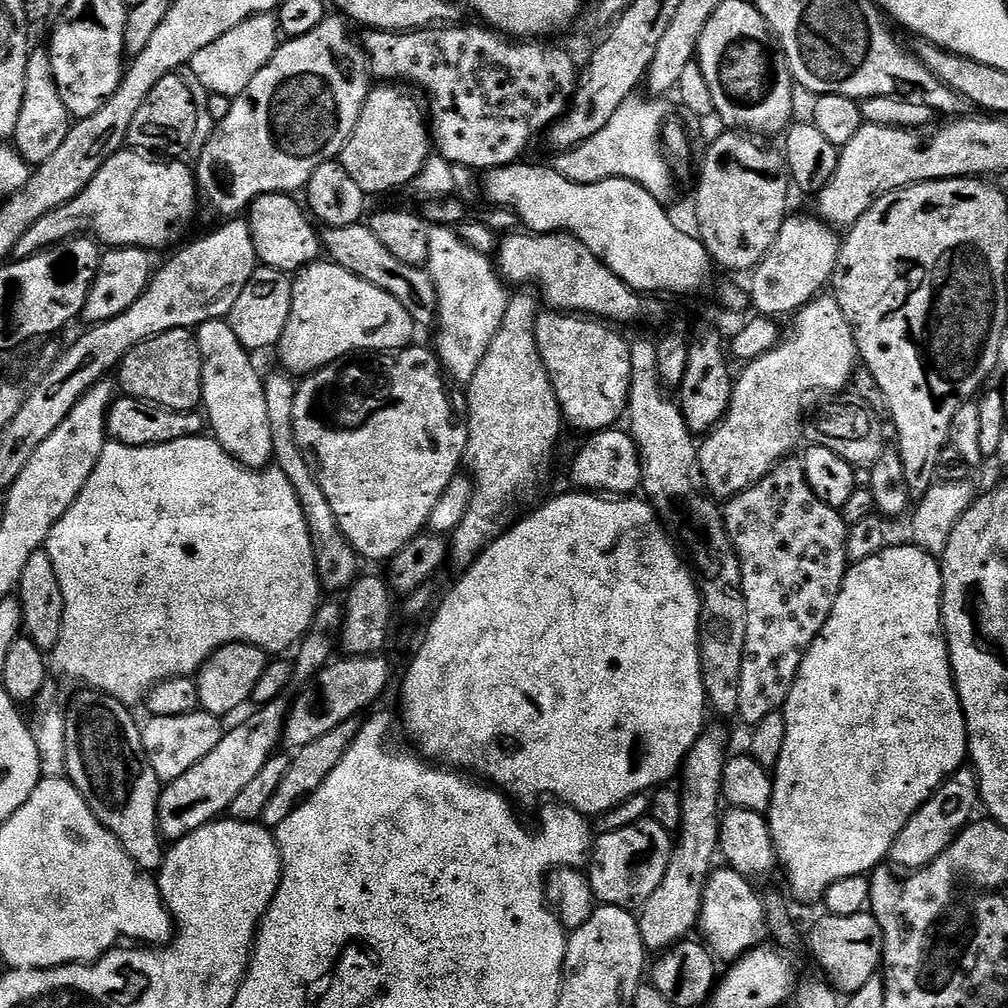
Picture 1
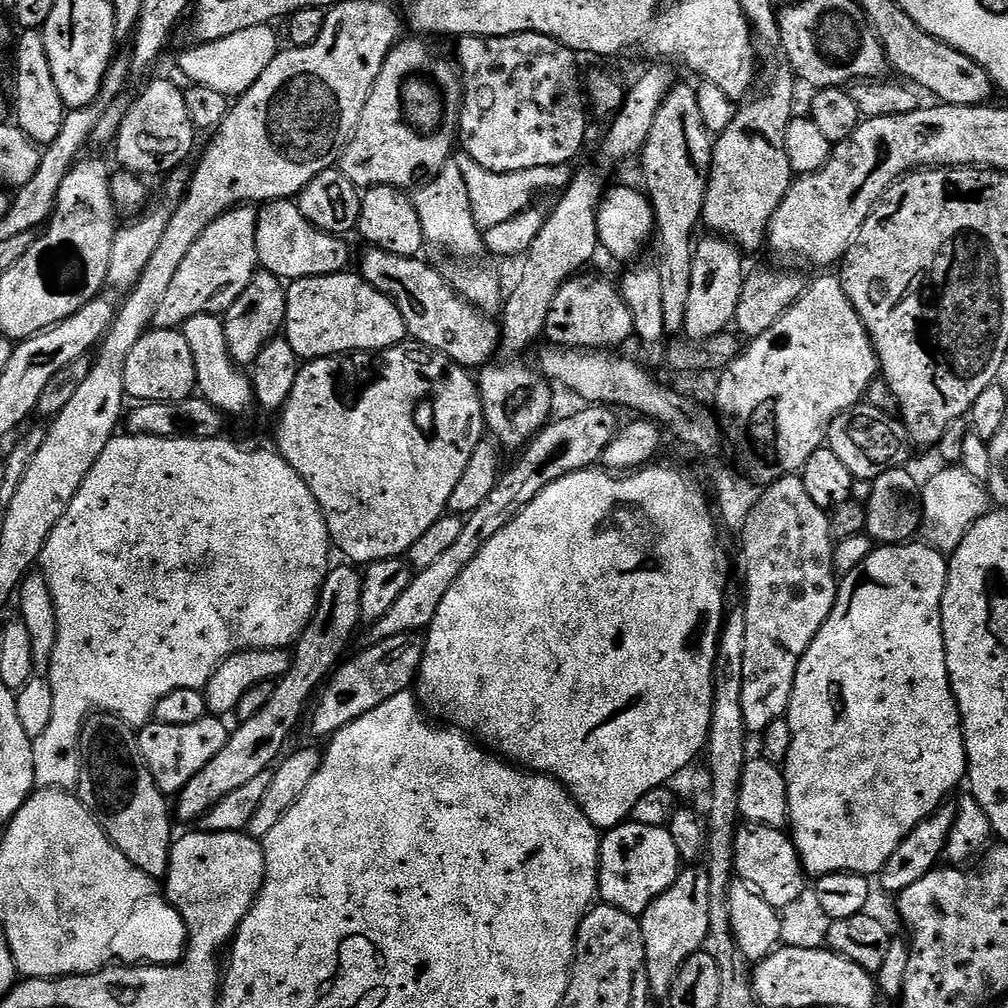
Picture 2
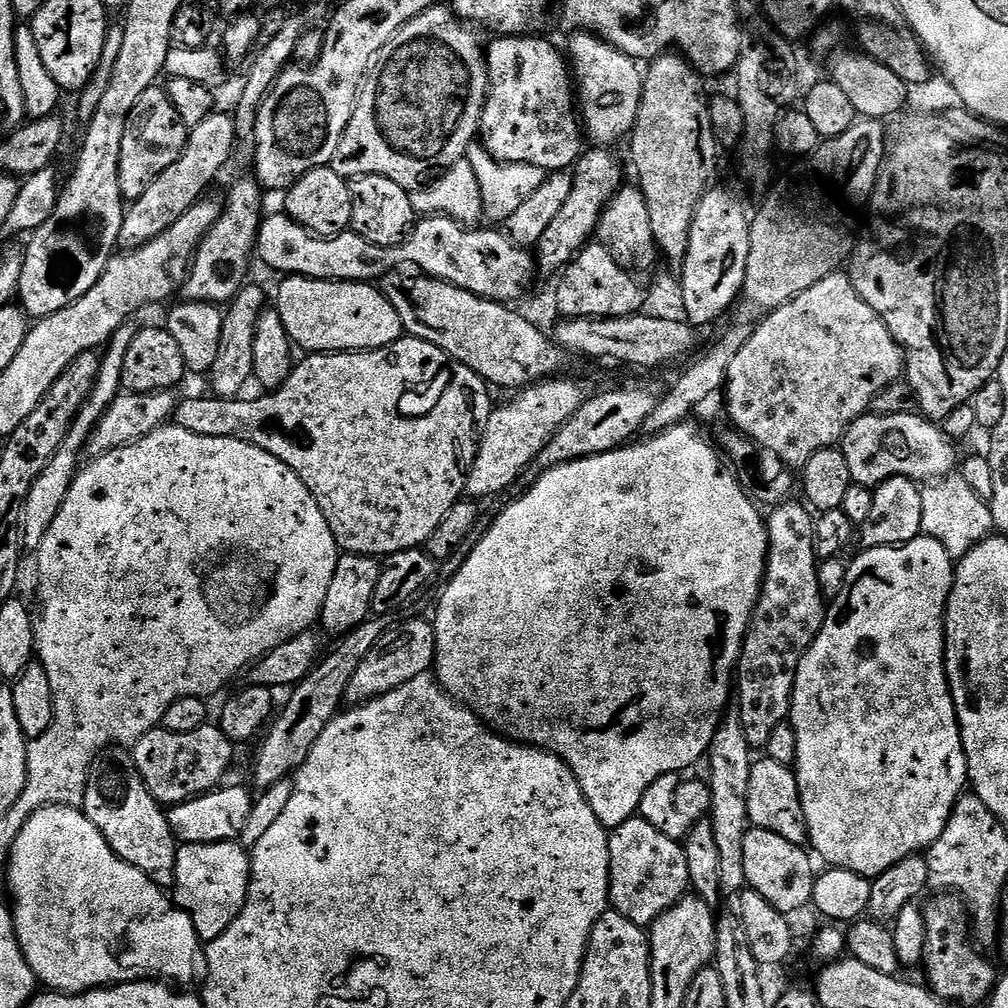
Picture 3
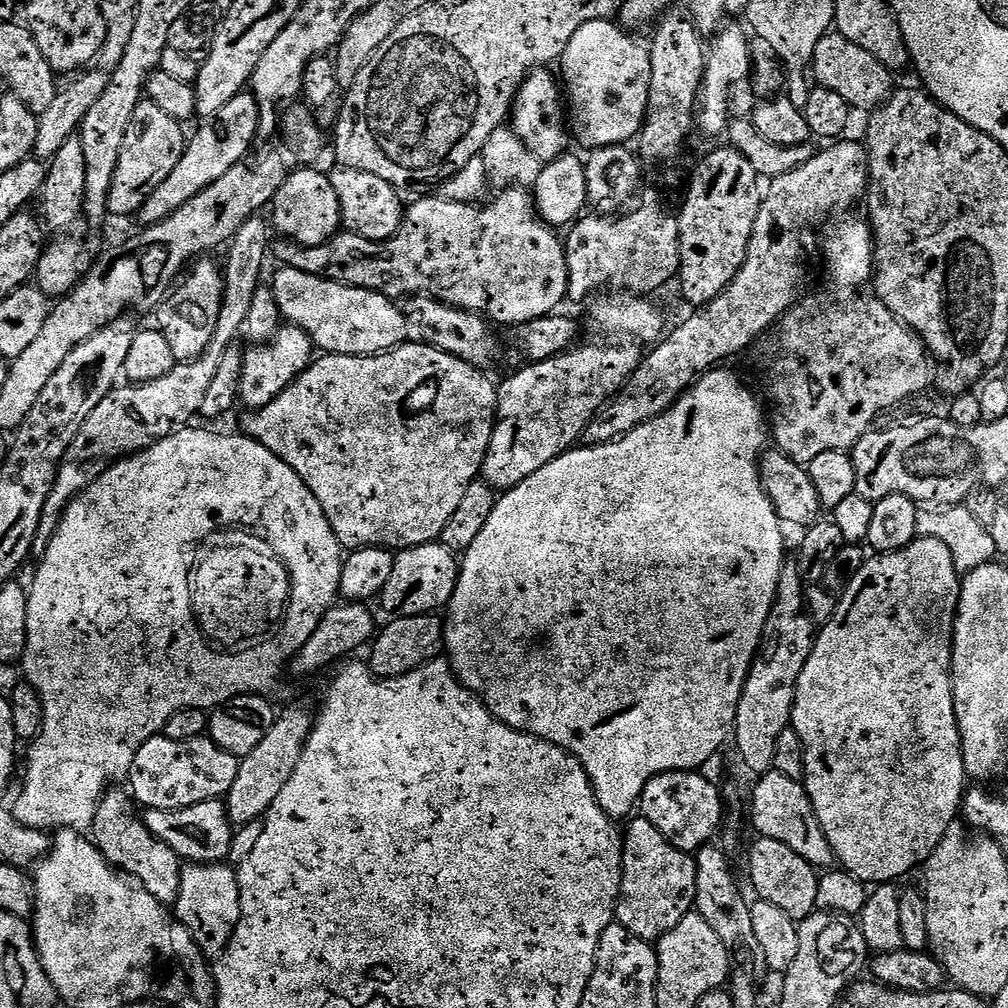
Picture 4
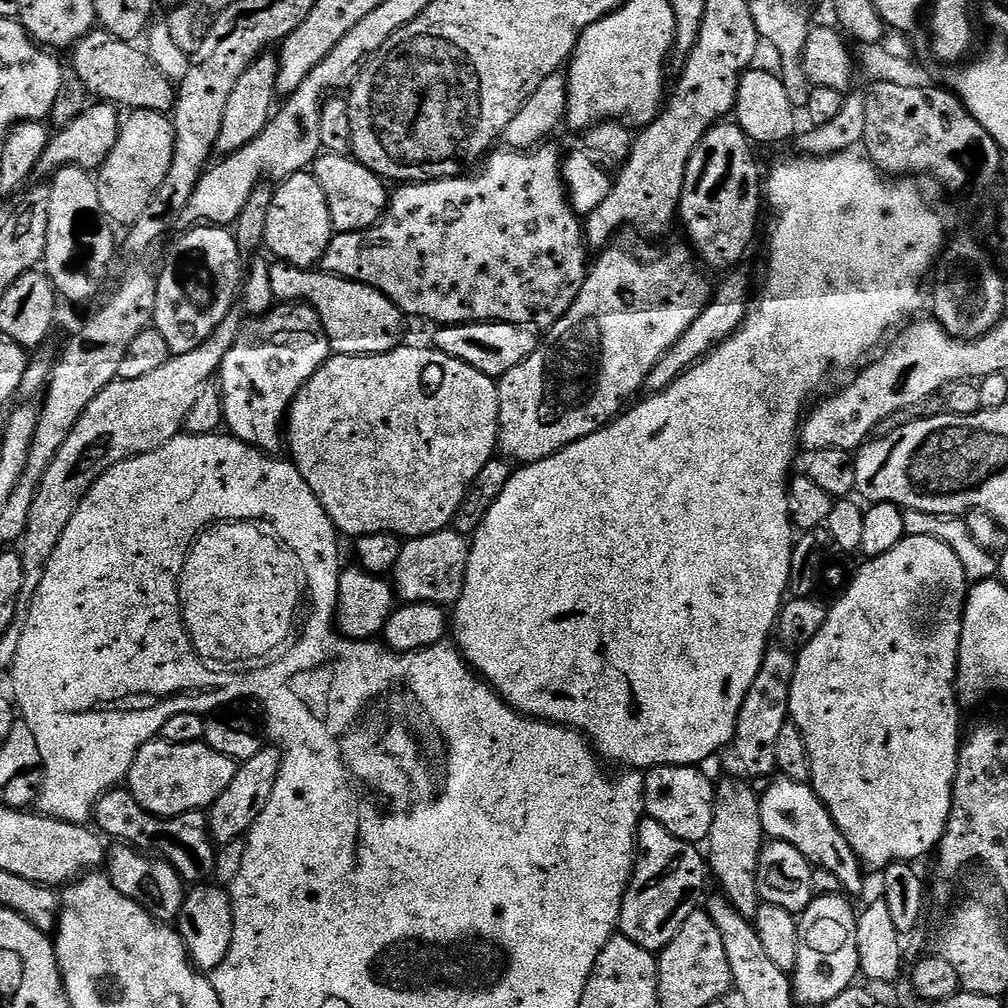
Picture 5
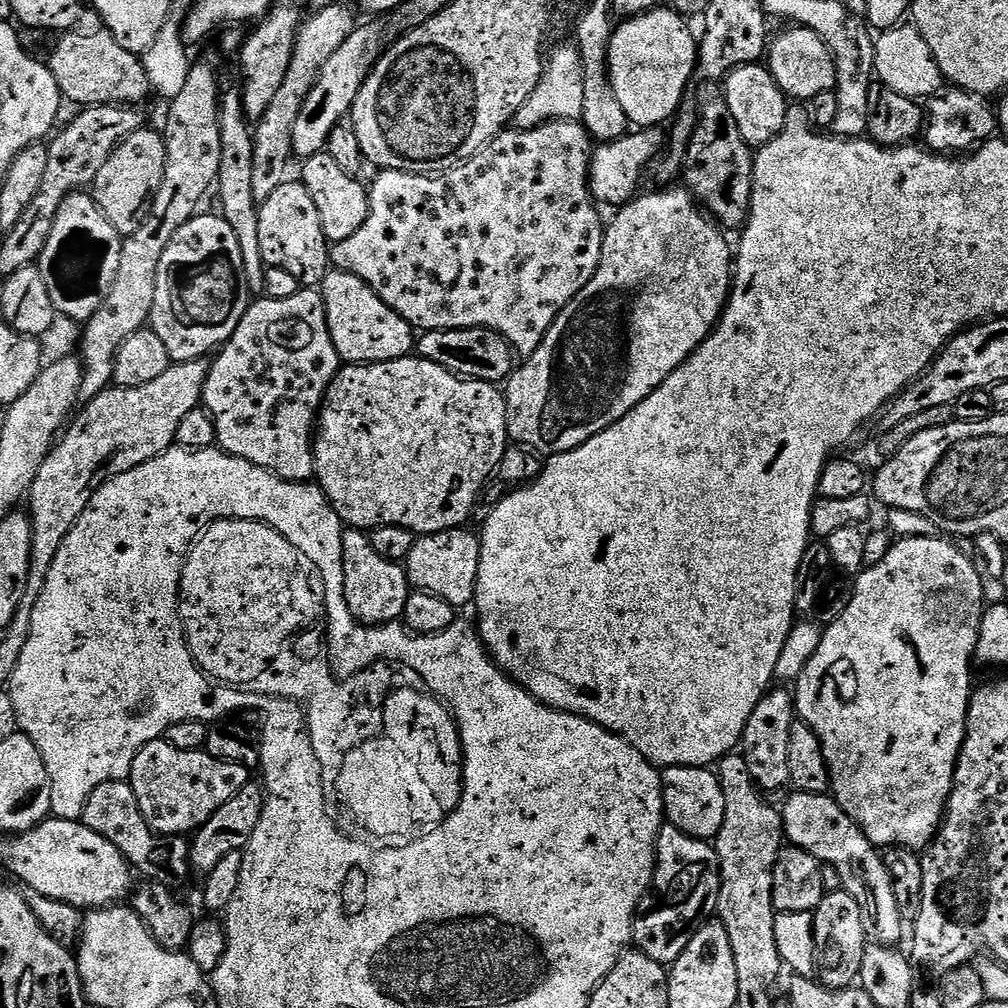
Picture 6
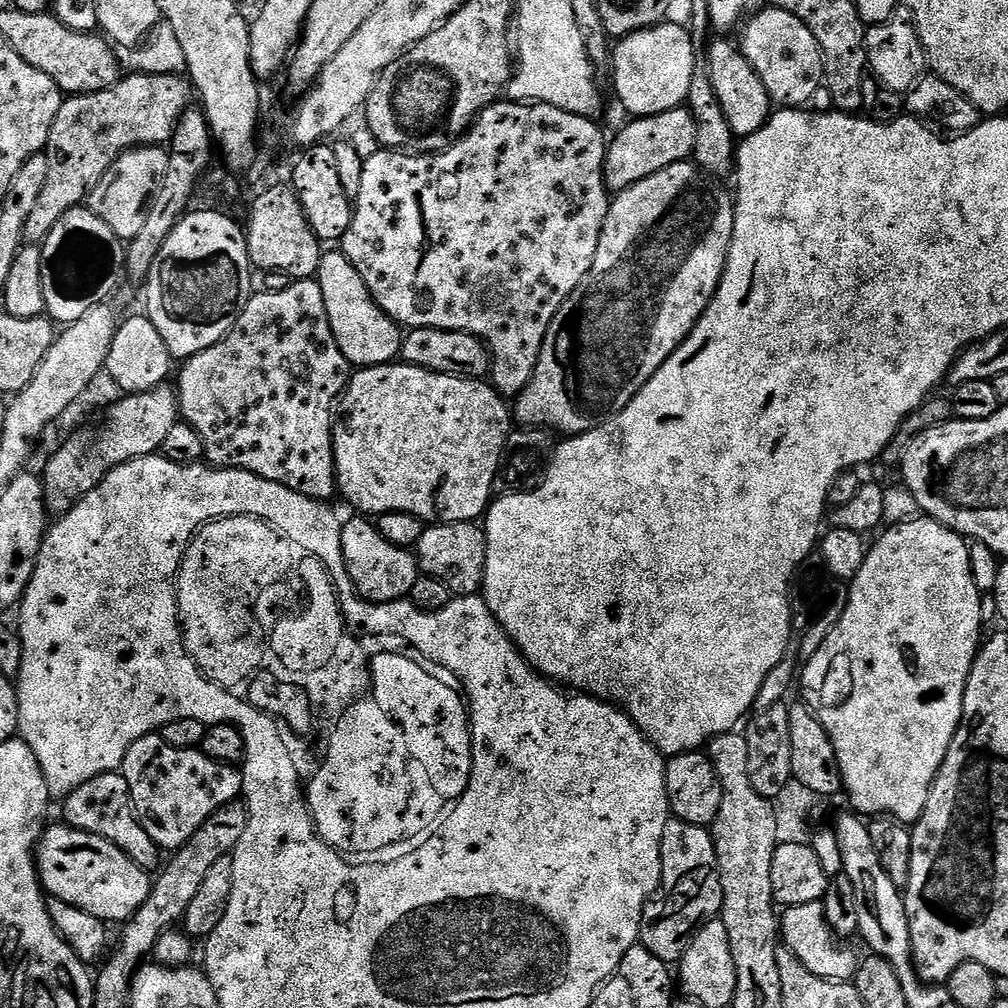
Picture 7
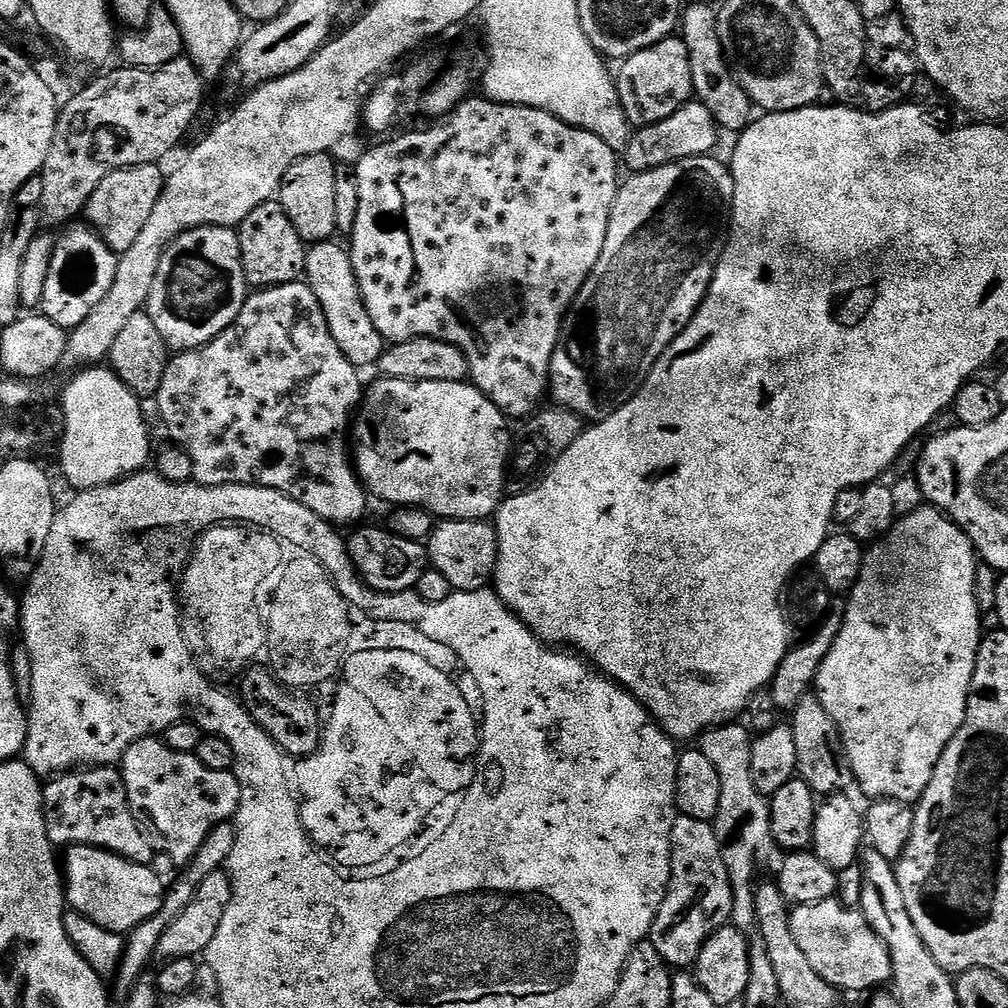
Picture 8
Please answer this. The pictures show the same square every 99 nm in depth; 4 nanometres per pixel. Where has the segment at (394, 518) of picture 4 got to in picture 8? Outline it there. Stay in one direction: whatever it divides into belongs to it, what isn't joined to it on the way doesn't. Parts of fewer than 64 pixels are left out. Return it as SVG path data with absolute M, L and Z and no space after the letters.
M376 378L376 381L374 381L369 388L367 385L366 391L362 396L362 407L355 413L354 423L350 428L350 452L354 457L354 467L357 476L360 477L361 484L364 485L365 489L367 489L375 499L377 496L378 499L385 500L385 502L388 503L388 506L424 508L427 512L432 513L433 517L439 518L440 520L488 520L489 518L495 517L497 508L500 507L506 496L506 477L510 472L510 449L514 439L510 428L508 432L507 423L509 424L509 421L506 419L504 413L500 411L500 408L498 406L494 406L494 402L490 402L490 398L487 394L471 382L465 382L463 380L459 380L458 382L418 382L417 380L399 380L398 378Z

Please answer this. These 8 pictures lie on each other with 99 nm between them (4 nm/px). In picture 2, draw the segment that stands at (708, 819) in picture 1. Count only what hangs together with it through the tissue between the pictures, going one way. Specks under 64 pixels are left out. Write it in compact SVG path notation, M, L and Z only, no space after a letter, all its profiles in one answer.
M688 866L680 873L680 877L658 898L654 898L651 906L640 917L642 942L646 946L646 974L648 975L648 991L653 997L667 998L674 982L678 978L678 970L686 958L701 951L710 930L710 878L704 866Z

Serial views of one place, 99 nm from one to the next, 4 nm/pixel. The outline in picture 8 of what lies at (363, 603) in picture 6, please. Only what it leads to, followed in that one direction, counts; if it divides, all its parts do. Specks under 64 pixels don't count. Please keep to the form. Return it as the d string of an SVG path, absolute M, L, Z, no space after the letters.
M360 526L351 537L347 537L348 557L360 573L361 581L375 592L411 592L415 589L418 578L427 572L428 550L421 541L410 538L398 538L398 534L388 531L387 527L364 528Z

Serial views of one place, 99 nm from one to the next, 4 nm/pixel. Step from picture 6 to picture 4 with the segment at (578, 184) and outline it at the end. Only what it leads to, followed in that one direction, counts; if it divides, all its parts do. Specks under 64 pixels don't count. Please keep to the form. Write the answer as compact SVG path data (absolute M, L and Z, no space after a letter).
M508 186L501 192L504 193L493 204L488 204L489 202L463 204L462 202L454 202L447 199L440 194L437 194L437 196L424 196L421 200L416 200L413 204L409 203L407 205L400 231L395 236L391 236L389 240L367 240L353 232L341 231L339 234L333 236L332 239L327 240L322 246L314 246L313 248L303 248L301 244L291 242L280 242L277 248L275 245L274 256L275 259L277 256L281 260L281 265L289 268L296 268L300 272L320 276L323 280L333 280L339 284L349 284L352 288L369 288L380 293L381 296L407 298L409 296L430 295L434 299L441 300L444 304L449 304L455 308L465 308L467 312L478 312L496 326L499 326L499 324L509 324L509 326L529 324L543 316L553 315L559 309L556 307L562 302L565 303L568 294L568 266L564 240L557 229L550 227L545 220L537 216L536 201L533 193L527 187Z

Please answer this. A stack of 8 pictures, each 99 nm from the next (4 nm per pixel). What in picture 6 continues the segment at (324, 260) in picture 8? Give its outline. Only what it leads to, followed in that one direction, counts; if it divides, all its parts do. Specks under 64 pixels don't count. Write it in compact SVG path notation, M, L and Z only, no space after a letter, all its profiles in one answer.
M329 271L322 285L328 327L332 330L332 341L344 362L375 362L397 360L414 348L414 329L407 324L362 278L352 272Z

